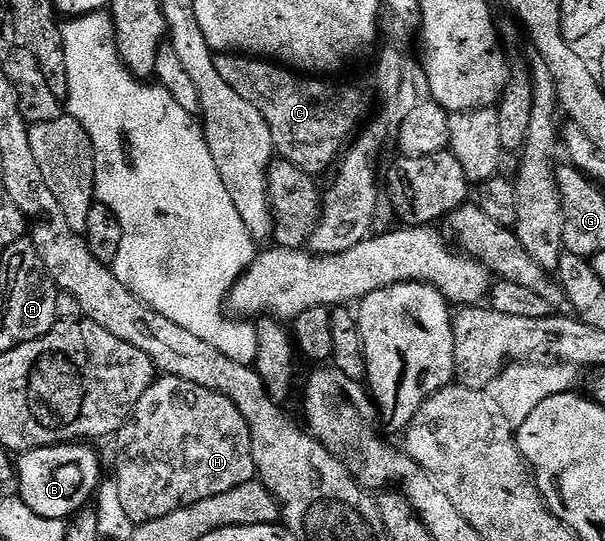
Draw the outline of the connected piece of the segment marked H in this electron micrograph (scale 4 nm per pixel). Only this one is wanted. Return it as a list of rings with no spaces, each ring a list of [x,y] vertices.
[[[161,375],[154,379],[147,393],[139,397],[135,409],[129,414],[129,420],[117,432],[115,442],[117,442],[117,503],[133,525],[155,521],[155,517],[167,517],[167,513],[175,513],[175,509],[183,509],[187,505],[195,505],[195,501],[204,501],[206,497],[219,497],[219,493],[227,493],[239,485],[254,482],[257,473],[255,457],[251,453],[251,429],[243,413],[239,413],[239,409],[235,409],[235,405],[227,397],[211,389],[203,389],[203,385],[195,385],[195,381],[183,381],[183,377]]]

